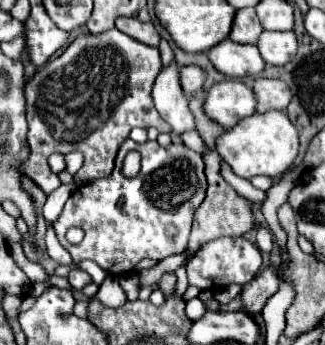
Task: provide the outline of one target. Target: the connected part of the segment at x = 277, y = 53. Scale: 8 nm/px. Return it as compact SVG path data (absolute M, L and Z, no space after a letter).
M263 32L257 40L257 48L265 64L283 66L293 58L297 50L297 38L293 32Z

